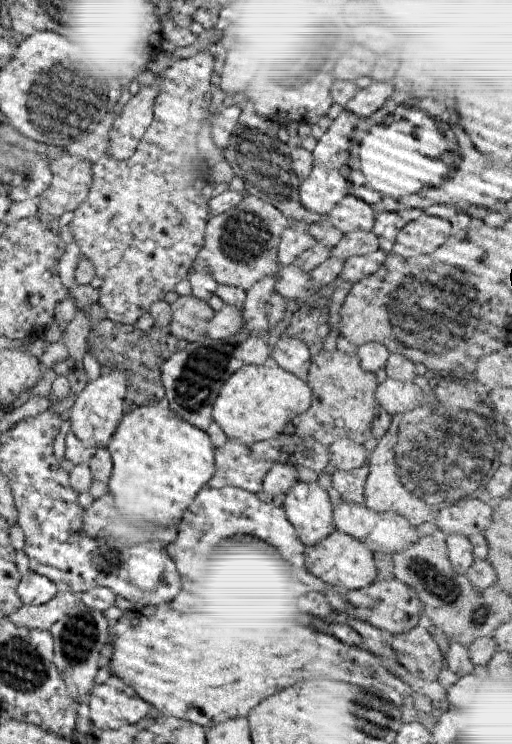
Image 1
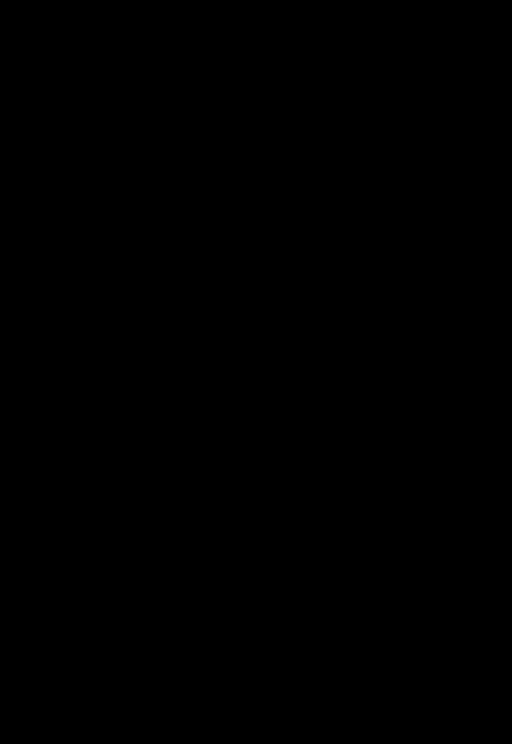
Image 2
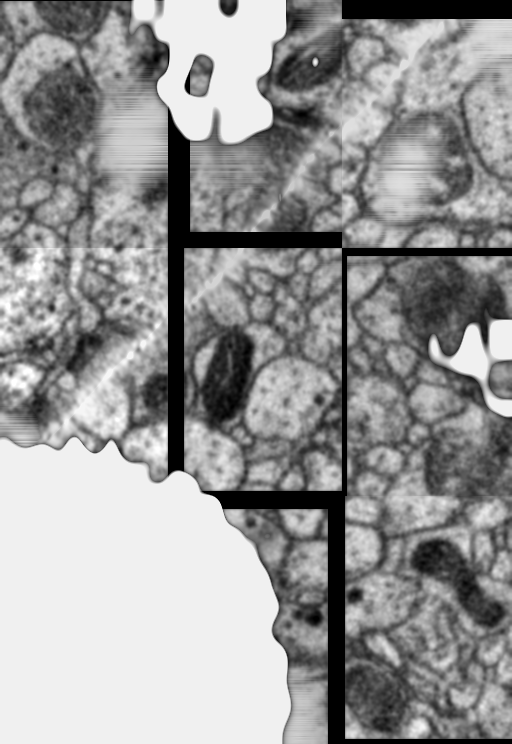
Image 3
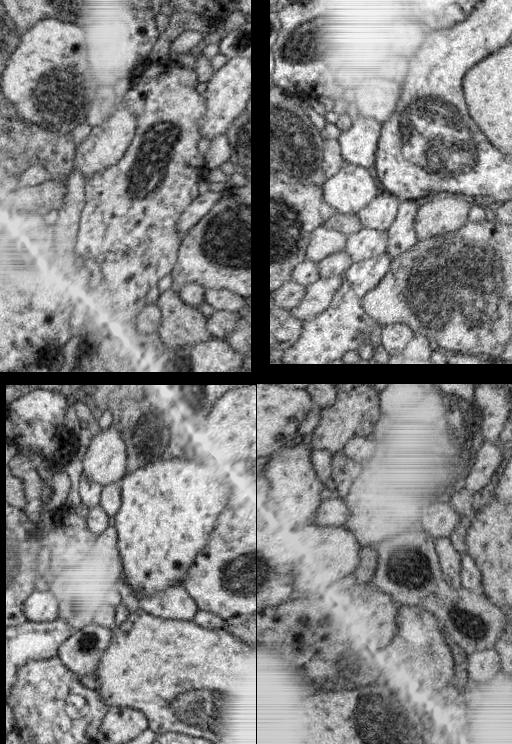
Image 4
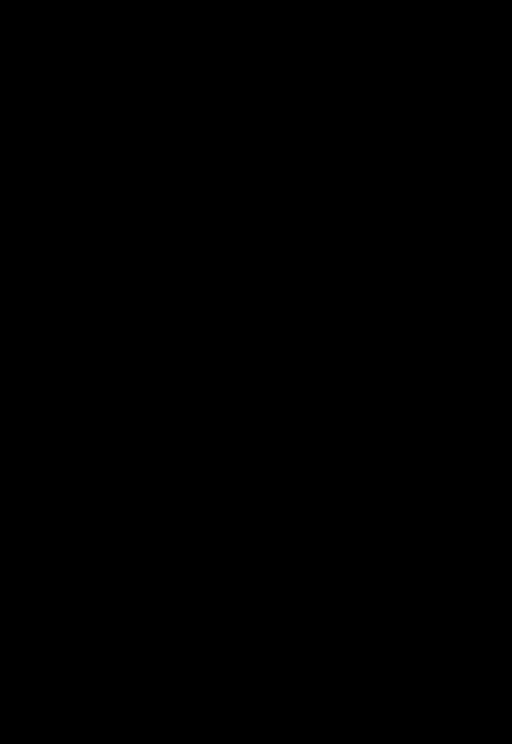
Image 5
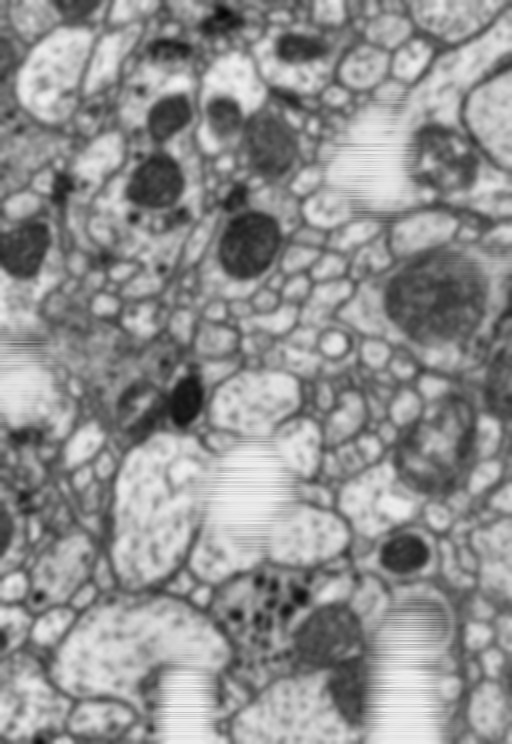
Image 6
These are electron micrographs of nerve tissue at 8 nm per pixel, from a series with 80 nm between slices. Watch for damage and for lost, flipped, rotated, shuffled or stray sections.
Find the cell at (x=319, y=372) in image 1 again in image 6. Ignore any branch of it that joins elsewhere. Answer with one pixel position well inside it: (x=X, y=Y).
(x=351, y=408)

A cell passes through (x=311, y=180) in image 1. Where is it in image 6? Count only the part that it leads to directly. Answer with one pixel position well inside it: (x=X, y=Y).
(x=328, y=209)

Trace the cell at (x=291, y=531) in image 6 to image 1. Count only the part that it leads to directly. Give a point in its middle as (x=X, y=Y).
(x=342, y=561)

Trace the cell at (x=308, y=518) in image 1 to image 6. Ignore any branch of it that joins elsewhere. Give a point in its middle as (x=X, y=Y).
(x=300, y=445)

